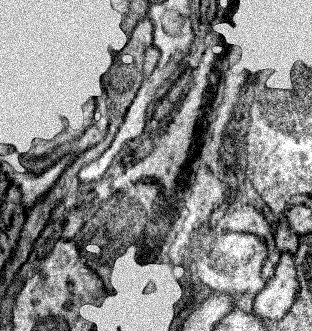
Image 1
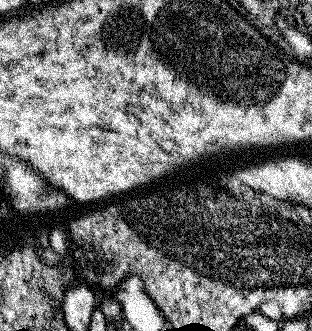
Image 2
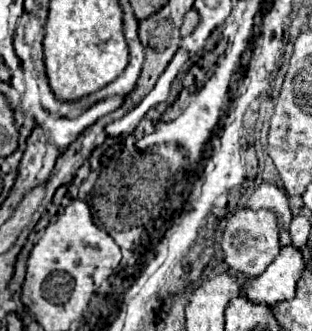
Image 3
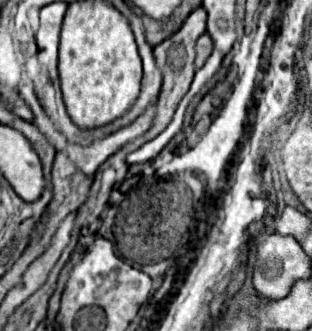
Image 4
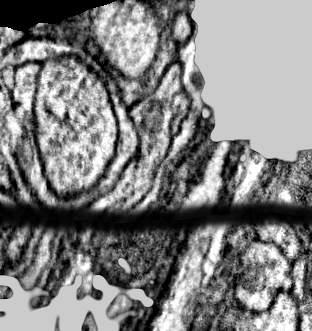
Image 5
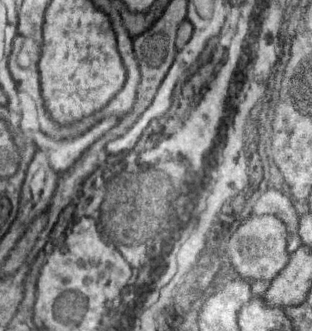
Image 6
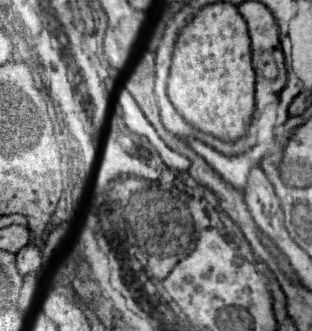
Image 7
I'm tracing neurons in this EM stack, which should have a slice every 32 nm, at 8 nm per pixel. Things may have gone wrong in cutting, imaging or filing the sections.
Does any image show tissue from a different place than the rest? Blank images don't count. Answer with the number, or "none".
2

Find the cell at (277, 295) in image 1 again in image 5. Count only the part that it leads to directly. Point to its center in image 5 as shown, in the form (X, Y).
(279, 326)

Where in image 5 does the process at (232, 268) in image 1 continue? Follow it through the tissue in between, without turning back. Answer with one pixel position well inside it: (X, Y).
(264, 269)

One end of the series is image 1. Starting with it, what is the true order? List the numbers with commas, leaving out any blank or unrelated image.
1, 7, 6, 3, 4, 5

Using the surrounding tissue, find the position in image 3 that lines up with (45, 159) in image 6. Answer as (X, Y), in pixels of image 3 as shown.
(42, 138)

